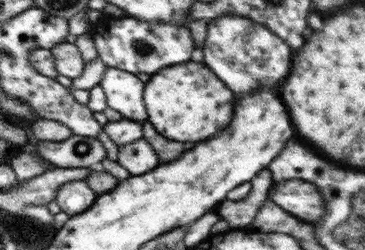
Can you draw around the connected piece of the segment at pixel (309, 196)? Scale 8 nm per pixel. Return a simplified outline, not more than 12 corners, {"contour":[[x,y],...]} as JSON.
{"contour":[[283,180],[271,200],[289,214],[311,222],[325,214],[313,184]]}

